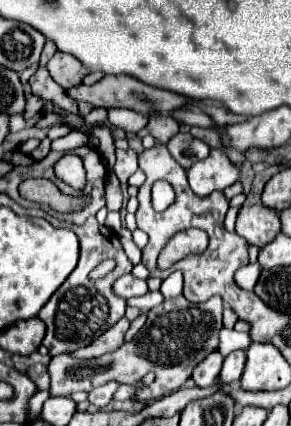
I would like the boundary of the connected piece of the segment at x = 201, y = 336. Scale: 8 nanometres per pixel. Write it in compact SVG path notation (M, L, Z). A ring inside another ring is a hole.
M185 297L167 299L161 307L153 307L149 311L147 323L143 329L129 341L123 343L117 351L95 357L95 359L75 359L71 353L61 353L51 359L49 375L51 375L51 397L63 397L75 391L91 391L109 381L117 381L121 385L137 385L147 373L155 373L155 383L149 387L137 387L133 401L151 401L161 399L177 389L191 377L191 371L199 361L203 361L209 351L215 351L219 345L219 329L223 313L221 297L213 297L205 305L195 307L187 303Z

